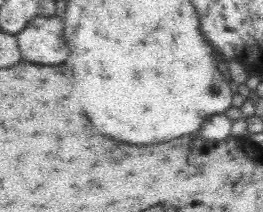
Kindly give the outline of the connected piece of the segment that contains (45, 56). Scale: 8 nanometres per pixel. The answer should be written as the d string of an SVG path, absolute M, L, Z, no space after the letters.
M35 16L16 38L25 61L37 65L59 65L69 57L63 39L64 23L59 16Z

